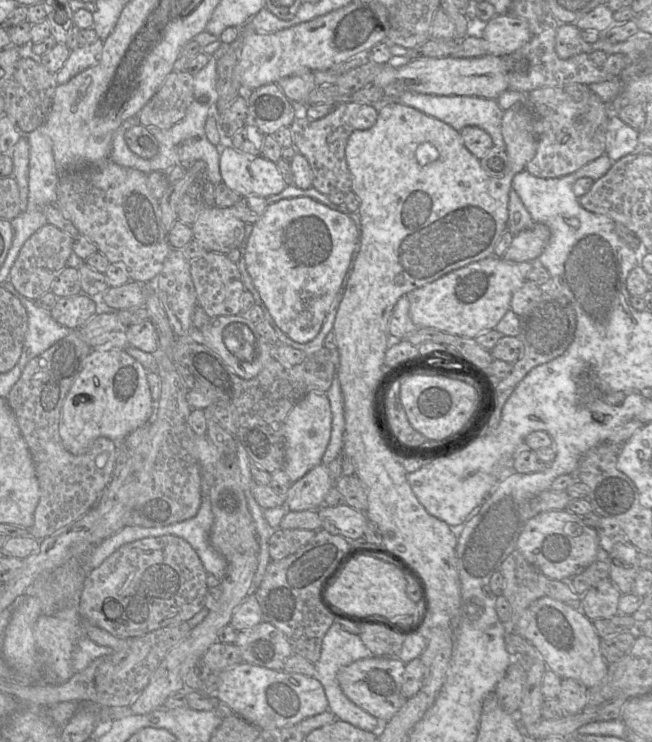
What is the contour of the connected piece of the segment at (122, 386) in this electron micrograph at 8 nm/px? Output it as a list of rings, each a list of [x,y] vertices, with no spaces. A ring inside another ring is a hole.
[[[123,348],[92,349],[63,402],[59,435],[65,449],[78,455],[98,437],[118,441],[145,424],[156,405],[147,373],[147,369]],[[79,394],[85,396],[85,400],[75,404],[74,399]]]

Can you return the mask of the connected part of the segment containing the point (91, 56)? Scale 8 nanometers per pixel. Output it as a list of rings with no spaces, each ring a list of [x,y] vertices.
[[[98,39],[91,45],[72,50],[64,66],[56,73],[58,85],[67,83],[77,74],[96,65],[102,54],[103,43]]]

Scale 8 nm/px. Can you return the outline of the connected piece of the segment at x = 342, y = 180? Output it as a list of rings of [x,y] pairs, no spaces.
[[[346,102],[336,105],[325,117],[312,120],[305,117],[306,108],[298,106],[297,117],[289,126],[293,134],[293,147],[303,155],[313,173],[312,187],[320,193],[347,193],[352,191],[352,176],[348,168],[345,149],[350,135],[357,130],[371,128],[378,117],[375,104]]]

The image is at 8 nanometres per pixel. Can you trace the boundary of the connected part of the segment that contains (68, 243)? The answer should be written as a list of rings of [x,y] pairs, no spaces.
[[[46,224],[32,234],[21,247],[11,267],[8,280],[23,296],[35,300],[51,290],[58,274],[66,267],[72,250],[73,238],[56,226]]]

